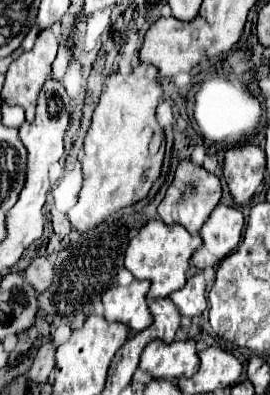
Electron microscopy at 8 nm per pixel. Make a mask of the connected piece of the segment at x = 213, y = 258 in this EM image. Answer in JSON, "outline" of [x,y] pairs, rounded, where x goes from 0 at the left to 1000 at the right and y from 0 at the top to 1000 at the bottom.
{"outline":[[[804,519],[737,585],[752,620],[707,651],[722,676],[730,681],[796,676],[833,646],[848,646],[885,620],[900,575],[907,559],[885,529]]]}

